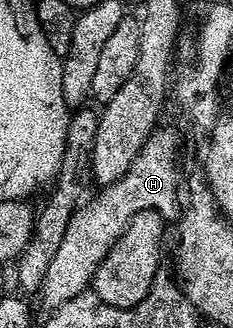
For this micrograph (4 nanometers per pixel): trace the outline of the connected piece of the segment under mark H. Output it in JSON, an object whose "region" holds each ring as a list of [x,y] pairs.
{"region":[[[158,127],[154,130],[150,137],[143,145],[143,149],[139,152],[135,157],[135,161],[132,162],[131,166],[128,167],[127,173],[118,181],[112,182],[110,185],[101,186],[97,190],[99,193],[95,195],[91,201],[89,199],[83,200],[81,204],[78,205],[75,212],[71,215],[71,218],[68,220],[67,230],[64,231],[64,237],[60,242],[60,249],[56,251],[55,255],[52,258],[52,263],[48,264],[48,269],[46,275],[43,277],[43,281],[40,286],[40,294],[42,293],[42,301],[47,305],[47,310],[53,311],[55,309],[60,308],[64,303],[68,303],[68,299],[76,299],[76,295],[80,295],[81,293],[87,292],[91,288],[92,282],[94,280],[94,276],[96,275],[96,271],[100,267],[100,263],[103,259],[108,255],[108,251],[111,247],[116,243],[116,239],[119,235],[126,230],[128,227],[128,223],[131,219],[137,215],[140,211],[144,211],[145,209],[155,209],[157,213],[162,214],[163,218],[166,219],[174,219],[179,216],[180,213],[180,201],[178,205],[178,133],[174,129],[163,129],[163,127]]]}

